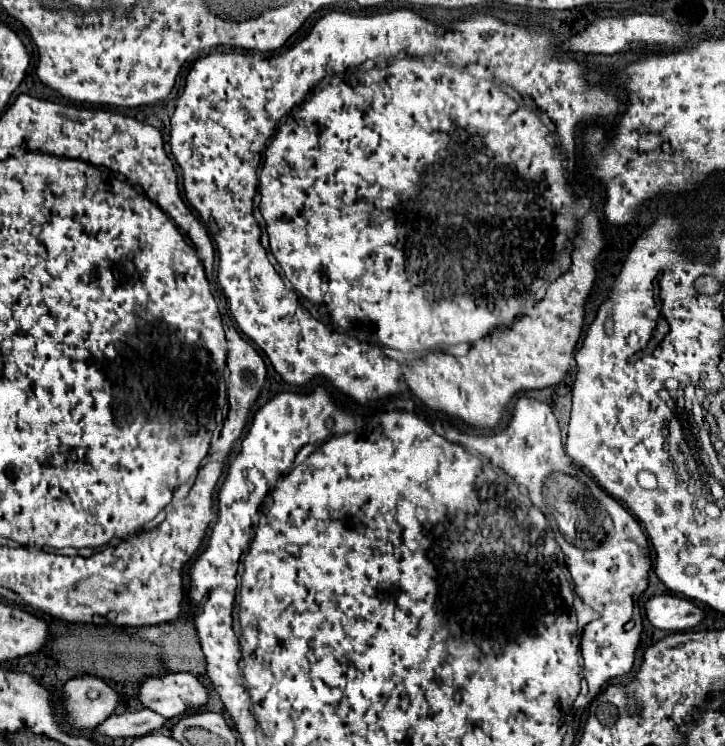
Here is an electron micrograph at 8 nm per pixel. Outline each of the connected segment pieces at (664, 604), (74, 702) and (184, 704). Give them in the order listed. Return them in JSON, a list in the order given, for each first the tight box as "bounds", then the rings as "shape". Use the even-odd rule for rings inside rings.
[{"bounds":[644,595,704,631],"shape":[[[654,595],[644,603],[648,621],[664,631],[688,631],[696,627],[704,613],[692,601],[678,595]]]},{"bounds":[64,675,120,727],"shape":[[[78,675],[64,685],[64,705],[74,727],[98,727],[118,707],[120,695],[100,677]]]},{"bounds":[138,673,210,719],"shape":[[[172,673],[164,677],[148,677],[138,691],[138,699],[144,707],[172,719],[198,711],[208,703],[210,695],[200,677],[192,673]]]}]

